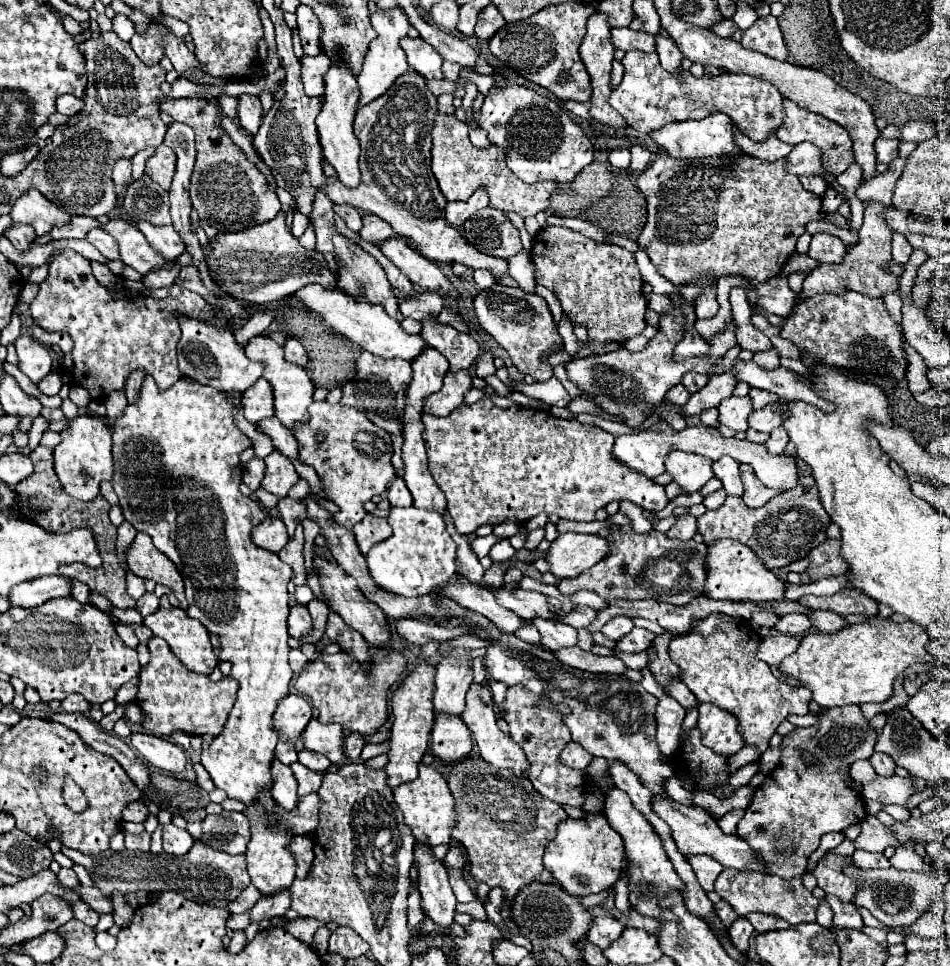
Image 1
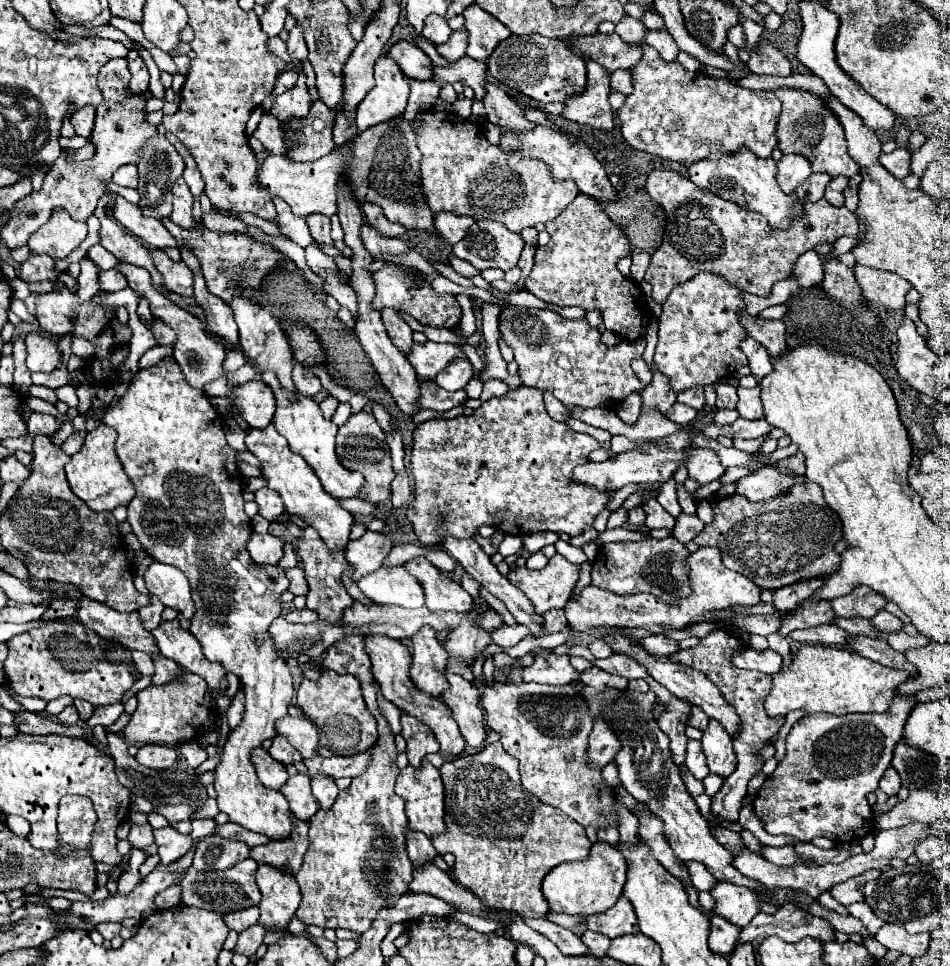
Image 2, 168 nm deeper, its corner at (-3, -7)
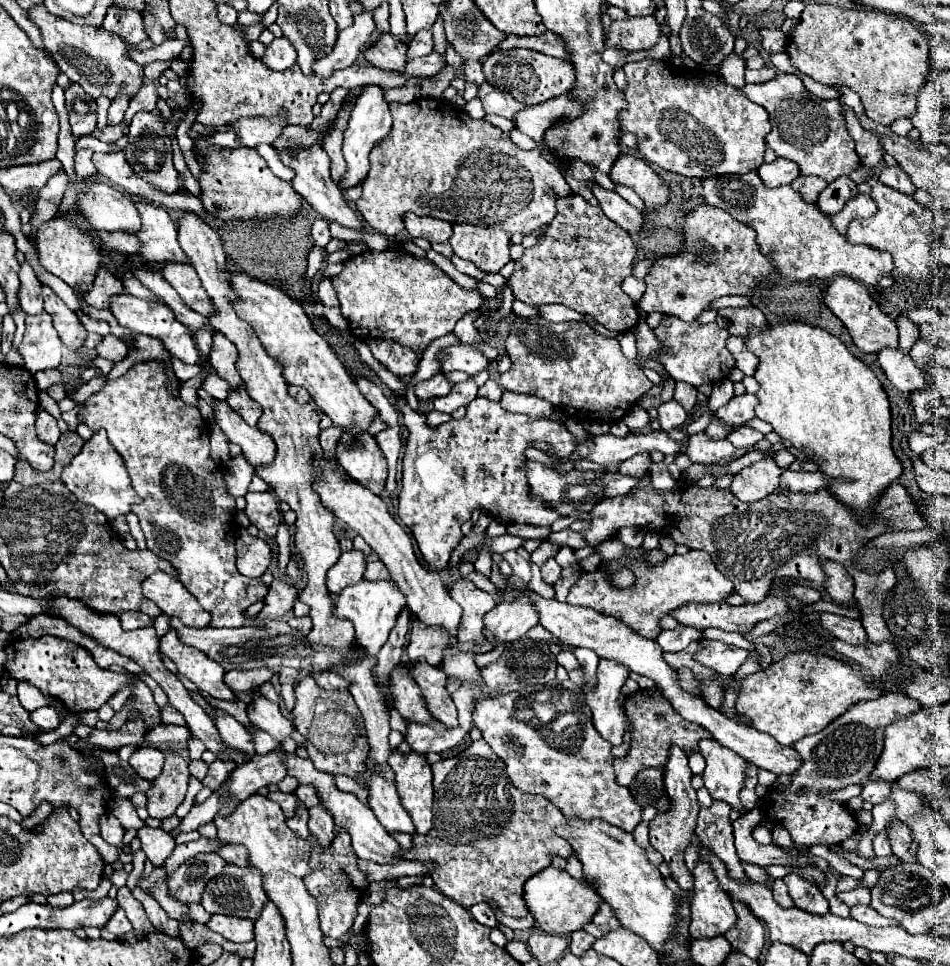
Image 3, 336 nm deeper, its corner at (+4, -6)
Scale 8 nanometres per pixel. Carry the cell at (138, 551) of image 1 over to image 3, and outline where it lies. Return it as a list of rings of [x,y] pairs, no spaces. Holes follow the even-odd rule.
[[[154,572],[142,582],[142,594],[152,600],[168,616],[178,616],[186,626],[204,628],[210,624],[210,614],[186,590],[186,586],[166,572]]]

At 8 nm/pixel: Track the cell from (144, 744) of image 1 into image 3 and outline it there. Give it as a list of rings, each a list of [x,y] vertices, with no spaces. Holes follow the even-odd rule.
[[[138,746],[128,762],[142,778],[154,780],[162,772],[164,754],[160,748],[154,748],[154,746]]]

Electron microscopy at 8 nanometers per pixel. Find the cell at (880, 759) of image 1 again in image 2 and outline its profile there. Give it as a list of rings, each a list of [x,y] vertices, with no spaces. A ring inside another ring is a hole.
[[[889,767],[889,769],[885,771],[885,775],[881,777],[879,789],[881,789],[883,793],[887,793],[889,797],[897,795],[897,791],[901,789],[901,779],[899,779],[899,775],[897,775],[897,771],[895,771],[893,767]]]

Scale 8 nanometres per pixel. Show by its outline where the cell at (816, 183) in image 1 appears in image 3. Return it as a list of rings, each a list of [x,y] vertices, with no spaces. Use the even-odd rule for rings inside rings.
[[[798,176],[792,184],[790,184],[798,194],[802,194],[802,198],[806,202],[816,202],[820,190],[824,190],[828,186],[828,182],[824,178],[818,176]]]

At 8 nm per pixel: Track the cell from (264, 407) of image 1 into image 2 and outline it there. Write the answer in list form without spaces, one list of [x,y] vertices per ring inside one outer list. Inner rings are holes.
[[[255,377],[235,389],[235,407],[251,427],[265,429],[273,419],[275,397],[271,387],[261,377]]]

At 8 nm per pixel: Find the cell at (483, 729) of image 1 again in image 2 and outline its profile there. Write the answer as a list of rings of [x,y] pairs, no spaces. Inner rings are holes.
[[[445,671],[445,679],[449,683],[449,689],[445,689],[441,697],[443,703],[451,709],[453,719],[457,721],[465,743],[471,747],[485,745],[487,729],[485,729],[485,715],[479,705],[477,687],[473,687],[461,675],[453,675],[447,671]]]

